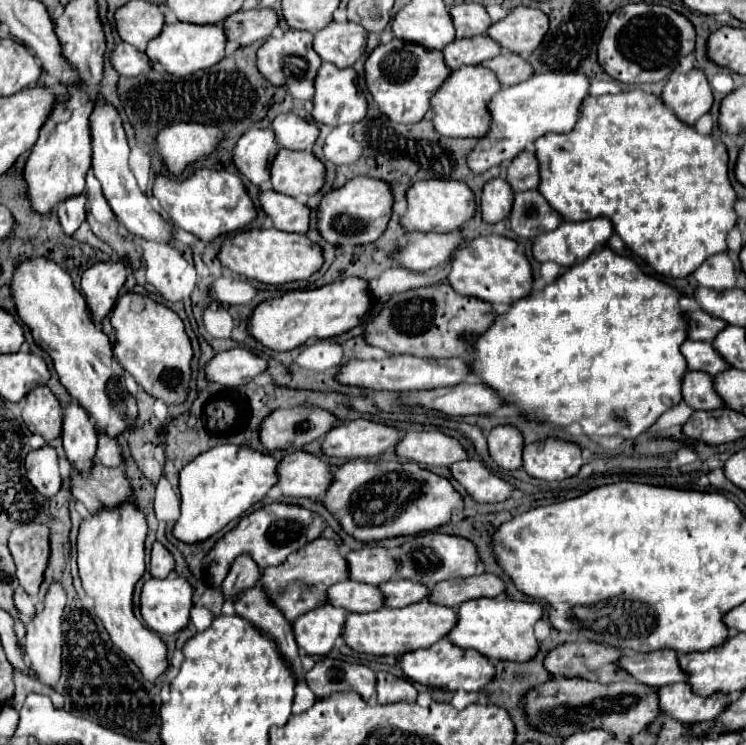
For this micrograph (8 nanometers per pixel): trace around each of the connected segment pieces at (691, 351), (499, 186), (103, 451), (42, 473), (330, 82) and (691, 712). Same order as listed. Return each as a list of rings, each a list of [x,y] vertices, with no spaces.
[[[687,340],[681,346],[681,352],[687,360],[689,370],[701,370],[701,372],[707,372],[711,376],[729,370],[729,364],[725,360],[721,360],[717,350],[713,350],[713,344],[709,344],[709,342]]]
[[[503,176],[489,180],[483,188],[481,196],[481,212],[483,220],[489,224],[497,224],[507,218],[513,204],[513,190],[509,190],[509,182]]]
[[[99,432],[99,448],[97,448],[97,458],[105,464],[105,466],[121,466],[121,448],[117,440],[107,438],[105,434]]]
[[[43,446],[39,450],[31,450],[25,458],[27,464],[27,478],[43,496],[51,498],[61,488],[61,474],[59,474],[59,460],[57,452],[51,446]]]
[[[325,62],[315,78],[315,98],[313,98],[313,120],[317,124],[329,124],[329,126],[341,126],[341,124],[353,124],[365,118],[367,114],[367,98],[357,86],[357,72],[353,68],[337,68],[329,62]]]
[[[677,682],[659,688],[659,706],[665,714],[671,714],[679,722],[699,724],[715,720],[729,706],[729,694],[713,694],[701,698],[689,690],[687,682]]]

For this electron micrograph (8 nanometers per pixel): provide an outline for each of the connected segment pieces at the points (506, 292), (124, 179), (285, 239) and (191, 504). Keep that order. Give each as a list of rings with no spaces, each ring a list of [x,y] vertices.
[[[481,236],[481,238],[471,240],[469,244],[465,244],[459,250],[459,254],[453,260],[449,284],[453,286],[453,290],[457,290],[463,296],[475,296],[475,298],[481,298],[491,304],[499,304],[499,302],[513,304],[513,302],[525,298],[533,290],[533,272],[531,272],[531,264],[529,264],[527,256],[523,252],[519,252],[517,246],[519,244],[507,236]]]
[[[99,102],[93,106],[93,114],[89,116],[89,126],[91,126],[91,168],[101,182],[103,196],[107,198],[111,210],[115,212],[117,220],[135,236],[151,240],[151,242],[165,242],[169,244],[173,240],[173,222],[163,218],[159,212],[155,212],[147,200],[147,196],[141,192],[137,186],[137,180],[129,168],[129,146],[127,138],[121,126],[119,112],[109,104],[109,102]]]
[[[251,228],[225,240],[219,252],[223,266],[233,272],[265,284],[285,284],[311,278],[323,266],[323,250],[303,234],[291,234],[277,228]]]
[[[223,444],[199,454],[181,470],[181,516],[173,528],[175,538],[183,542],[201,542],[223,530],[231,520],[243,516],[277,484],[277,462],[279,460],[269,452],[235,444]]]

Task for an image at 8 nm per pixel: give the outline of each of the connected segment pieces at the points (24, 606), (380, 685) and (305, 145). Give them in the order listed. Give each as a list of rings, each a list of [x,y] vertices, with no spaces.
[[[21,586],[15,588],[15,608],[19,610],[19,614],[21,614],[25,620],[33,618],[33,614],[37,612],[33,600],[29,598],[29,594],[25,594],[25,590],[21,590]]]
[[[377,672],[377,702],[389,704],[401,700],[405,702],[417,700],[417,690],[413,688],[413,684],[391,672]]]
[[[279,114],[271,128],[279,146],[289,150],[311,150],[319,138],[319,126],[315,122],[303,120],[297,114]]]

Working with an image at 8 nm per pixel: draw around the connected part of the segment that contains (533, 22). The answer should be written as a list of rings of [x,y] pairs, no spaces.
[[[517,6],[507,18],[495,22],[487,34],[503,48],[515,54],[533,52],[549,30],[549,16],[537,8]]]

